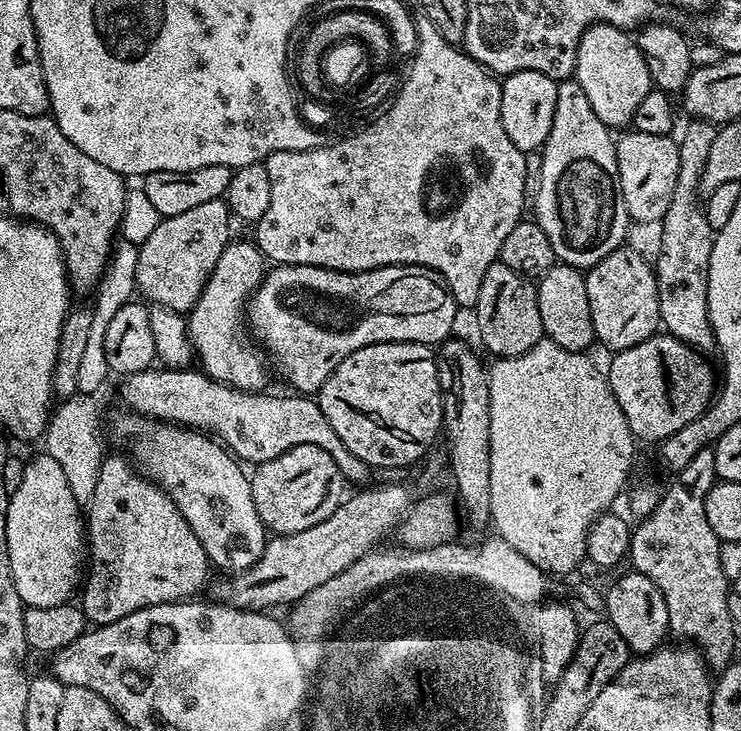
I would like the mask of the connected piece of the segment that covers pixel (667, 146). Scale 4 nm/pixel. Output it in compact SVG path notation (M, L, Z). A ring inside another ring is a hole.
M635 130L623 133L616 140L618 178L622 186L622 198L626 202L629 221L652 224L663 221L678 182L679 143L672 136L642 134Z

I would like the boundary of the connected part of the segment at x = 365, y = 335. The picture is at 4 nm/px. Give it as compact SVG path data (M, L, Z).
M277 264L265 271L263 280L252 293L246 320L254 336L256 331L255 339L263 345L267 355L276 359L281 374L296 387L293 389L300 394L316 394L332 371L347 356L354 354L354 350L390 342L443 344L453 335L456 312L458 305L448 283L432 268L424 268L421 264L391 264L373 272L339 272L318 266Z

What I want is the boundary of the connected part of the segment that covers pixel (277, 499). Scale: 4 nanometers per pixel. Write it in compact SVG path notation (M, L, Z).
M294 446L270 462L255 465L250 476L252 497L265 529L278 536L289 536L310 526L318 526L346 499L346 481L338 462L318 446Z

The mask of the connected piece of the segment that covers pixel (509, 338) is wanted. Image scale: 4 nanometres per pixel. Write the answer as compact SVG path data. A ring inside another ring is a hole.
M497 262L486 270L486 278L482 278L482 290L478 290L475 312L480 340L493 352L493 357L526 354L526 350L545 339L542 314L538 314L536 284L527 276L519 276L505 264Z

